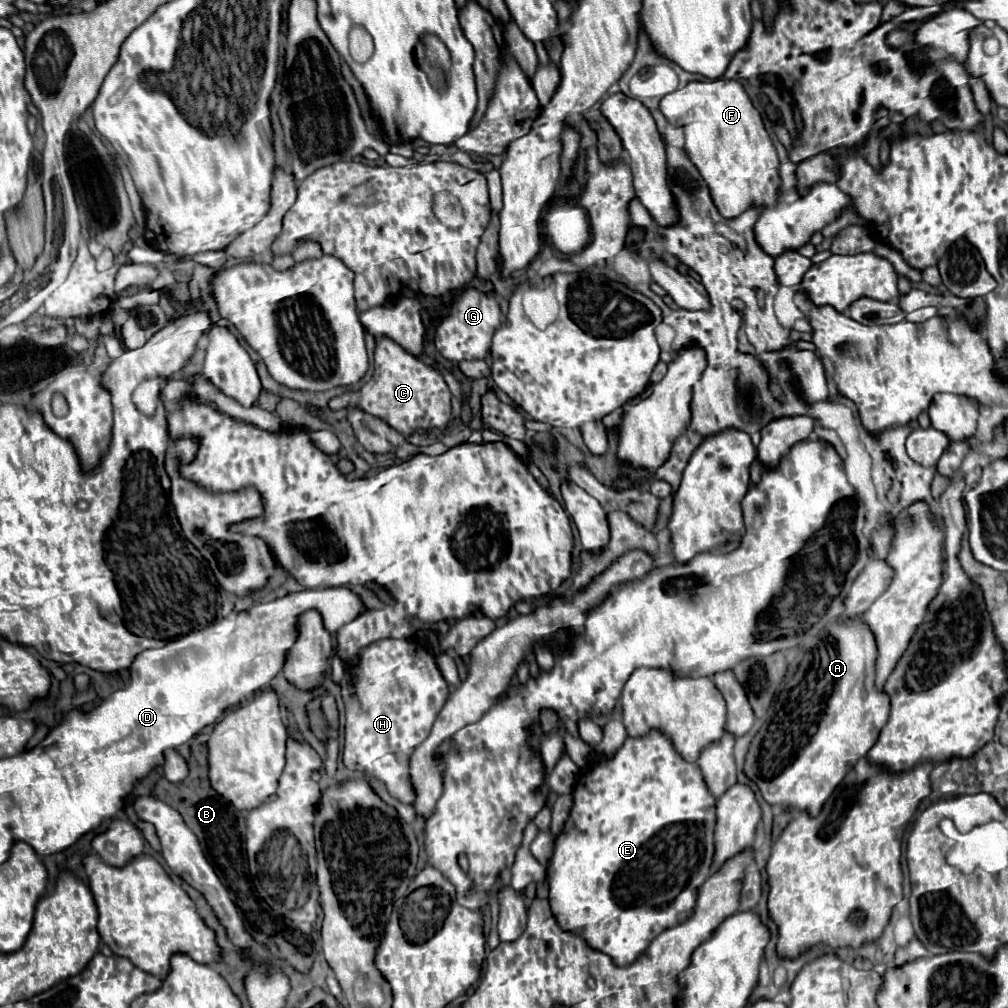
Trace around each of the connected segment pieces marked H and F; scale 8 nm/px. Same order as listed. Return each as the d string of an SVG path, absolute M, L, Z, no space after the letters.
M414 638L372 642L360 652L358 664L346 664L340 692L346 708L344 766L380 780L392 798L412 804L416 798L408 774L412 750L426 740L450 694L436 666L436 658L420 648Z
M736 80L688 82L684 88L666 94L660 100L666 118L686 122L684 150L708 182L716 208L724 218L734 218L752 206L772 206L778 200L778 156L744 86Z

